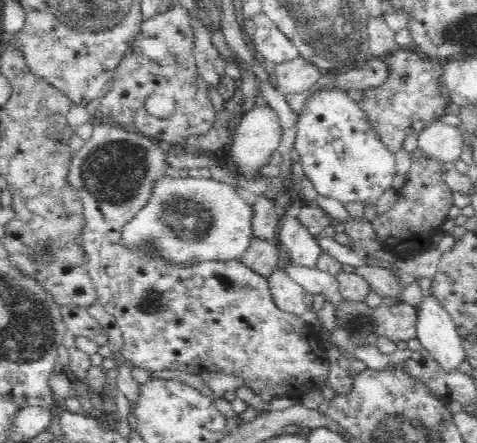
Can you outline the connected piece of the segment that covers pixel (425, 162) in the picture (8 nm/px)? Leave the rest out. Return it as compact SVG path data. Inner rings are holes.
M416 148L411 153L411 170L407 172L405 186L399 188L397 202L381 216L375 215L375 220L371 222L374 240L385 245L385 257L417 258L417 254L433 246L433 238L437 238L437 234L442 231L443 224L448 220L448 211L454 206L453 191L443 179L447 168L445 161L429 157L421 149Z

